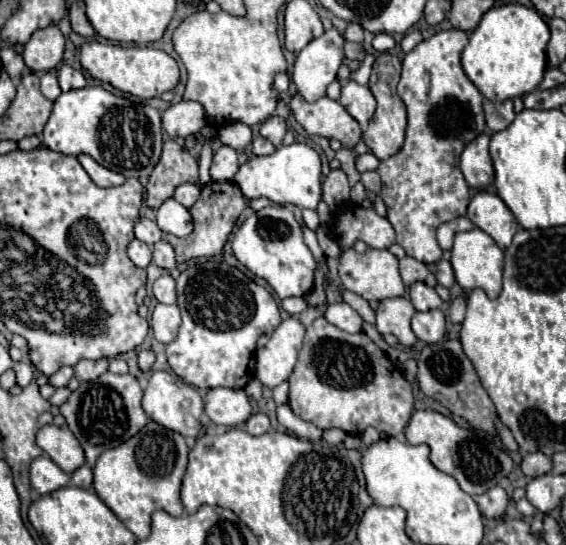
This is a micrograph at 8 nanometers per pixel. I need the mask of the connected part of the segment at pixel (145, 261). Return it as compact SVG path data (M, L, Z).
M133 239L133 241L129 243L127 253L129 253L129 259L131 259L137 267L141 267L141 269L145 269L145 267L151 263L151 259L153 259L151 247L149 247L147 243L139 241L139 239Z

